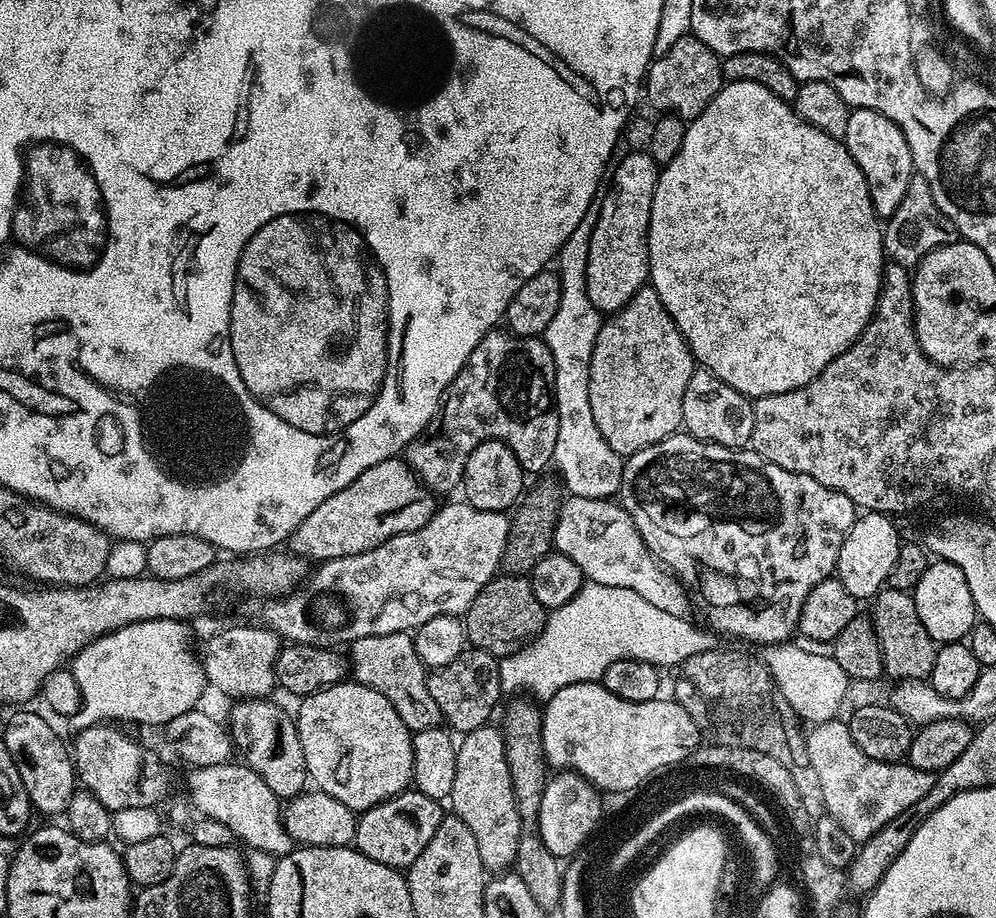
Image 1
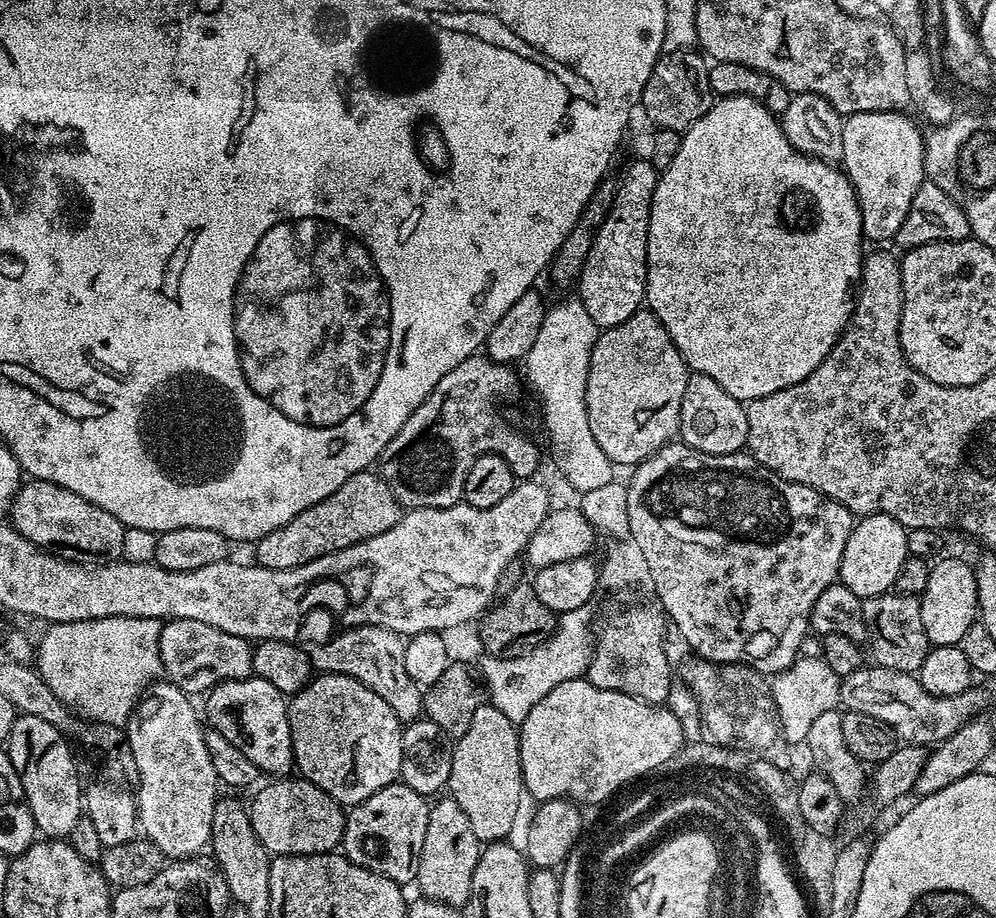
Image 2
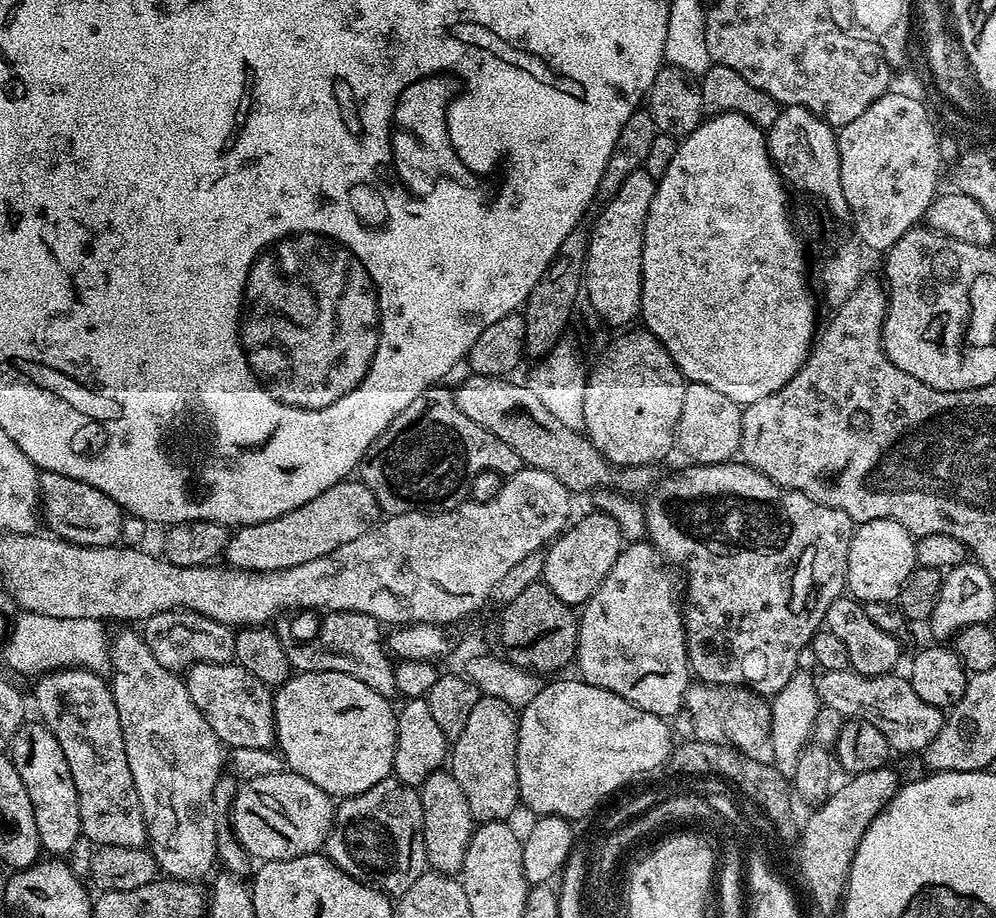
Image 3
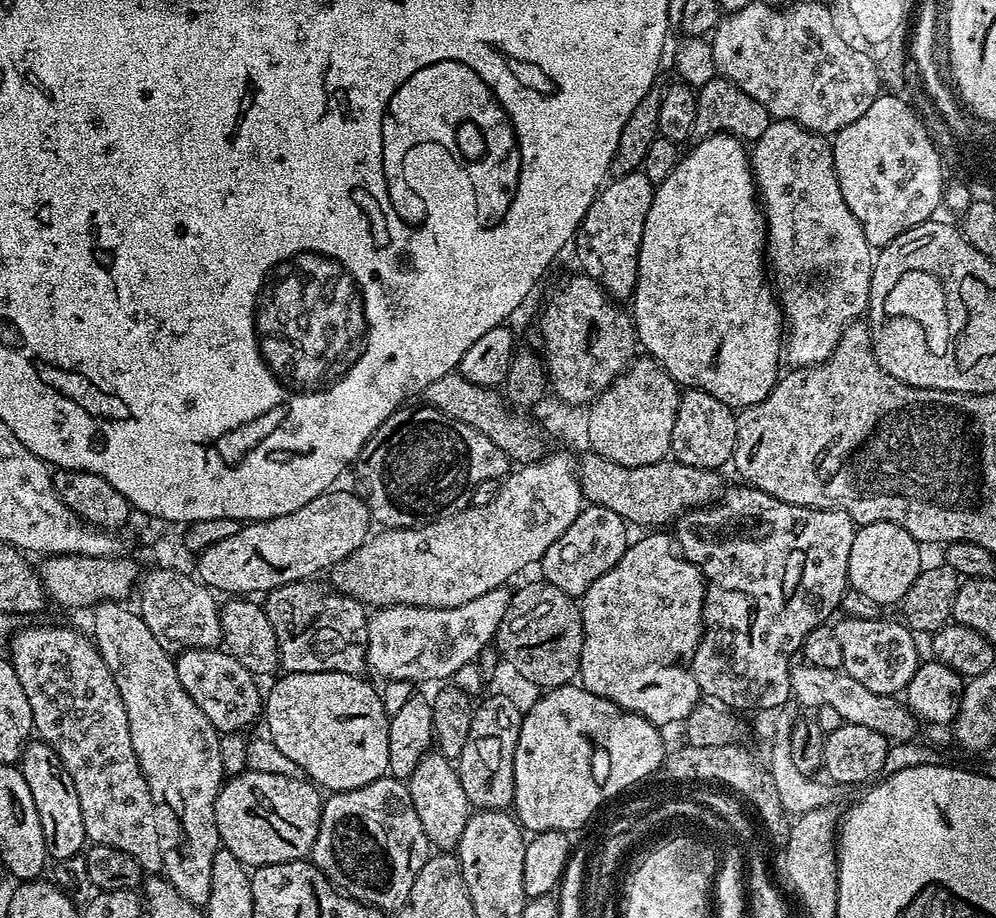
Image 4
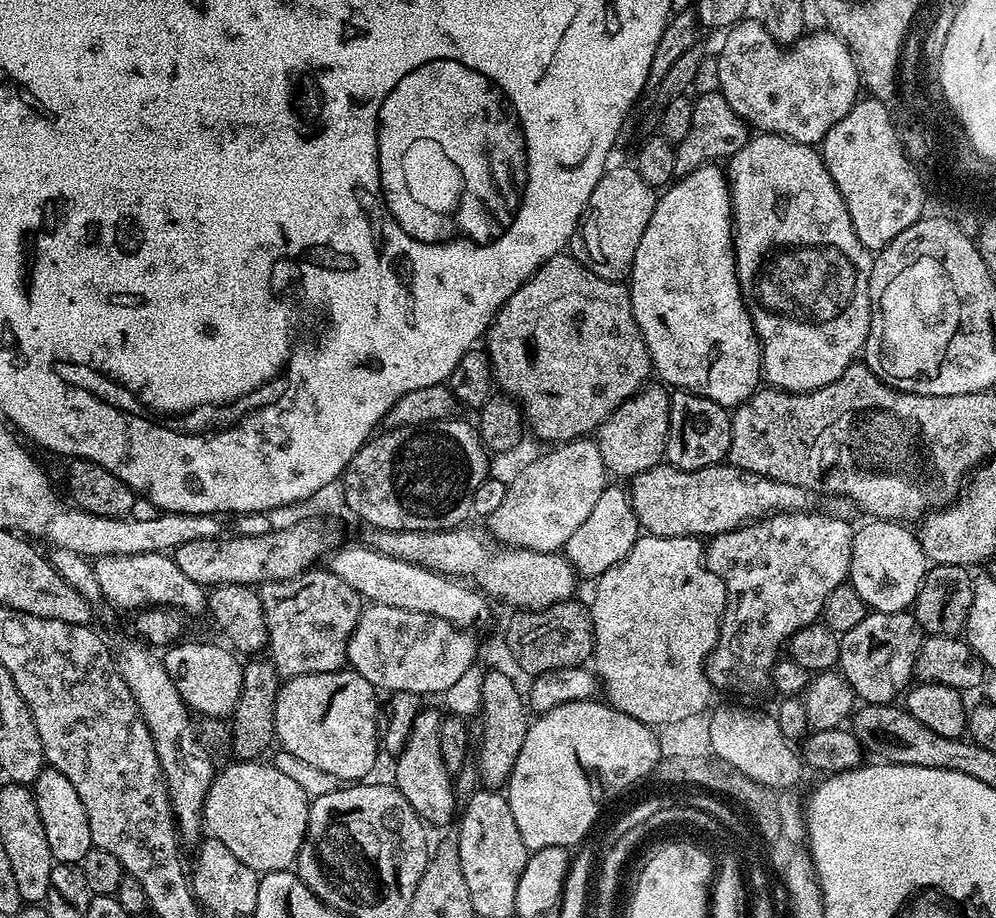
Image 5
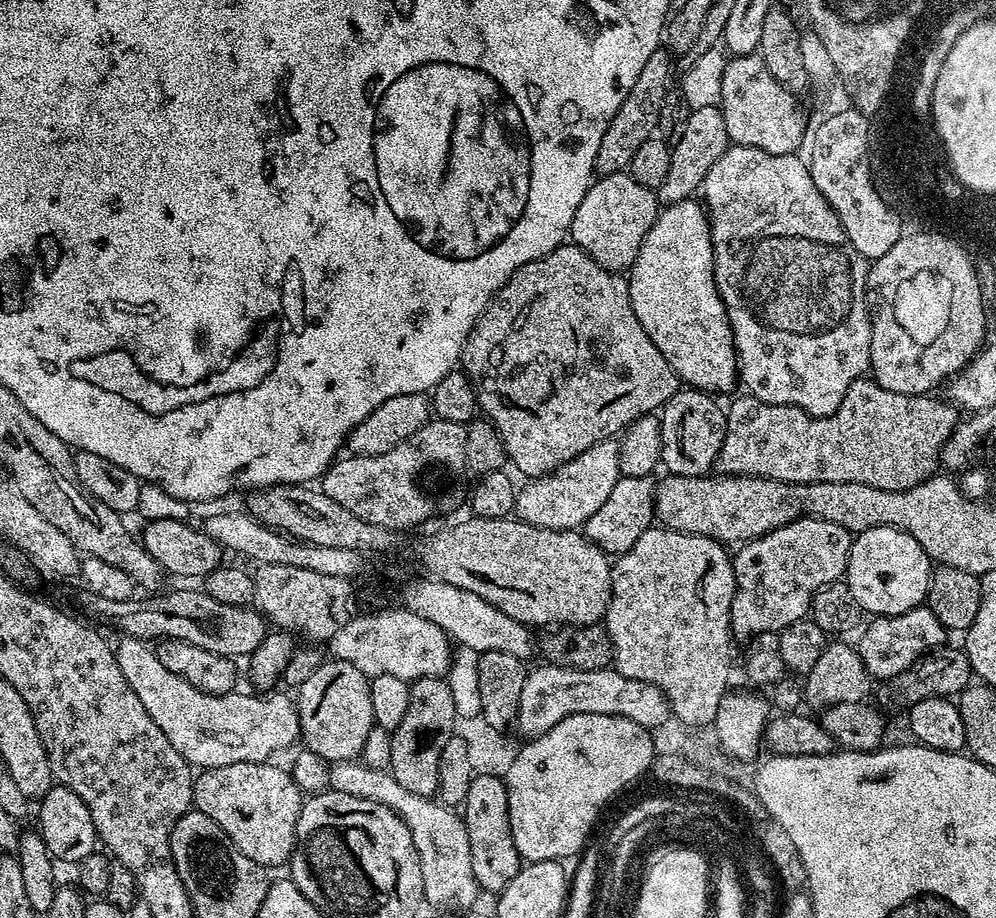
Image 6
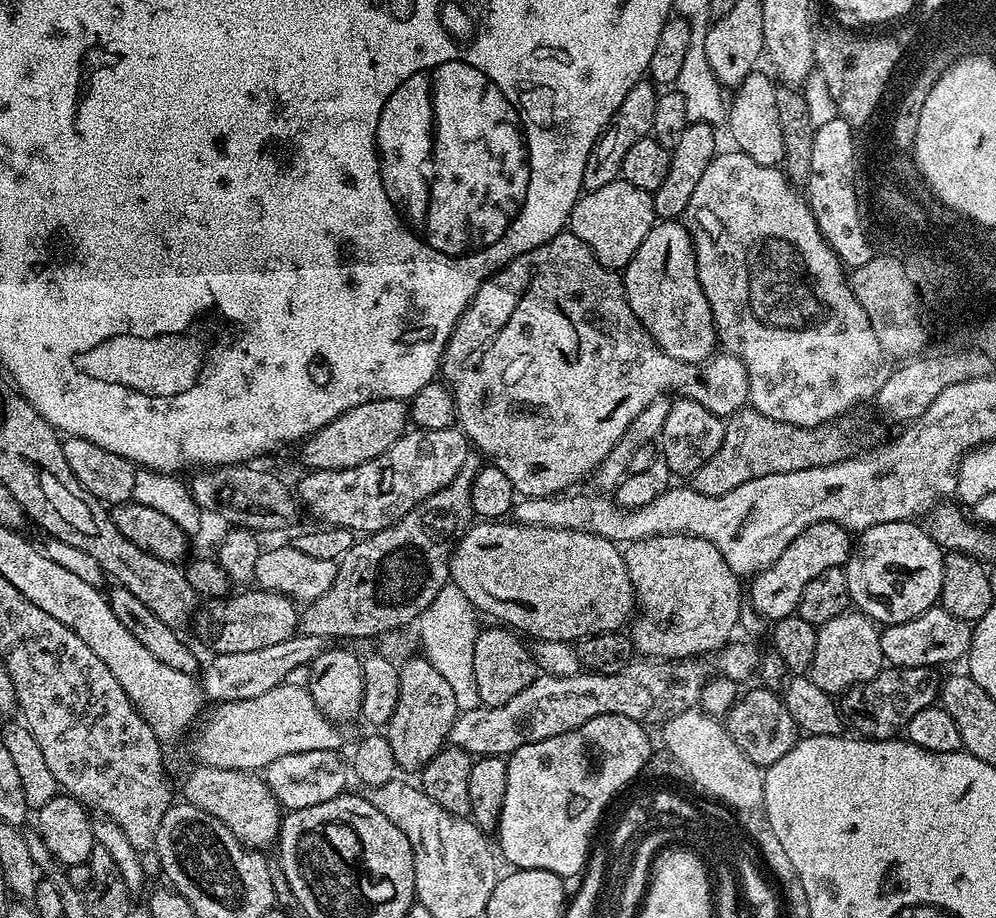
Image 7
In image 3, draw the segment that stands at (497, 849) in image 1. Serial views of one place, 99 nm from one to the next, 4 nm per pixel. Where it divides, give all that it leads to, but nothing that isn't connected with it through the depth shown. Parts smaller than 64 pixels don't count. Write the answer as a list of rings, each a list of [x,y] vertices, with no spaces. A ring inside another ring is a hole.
[[[482,698],[470,710],[470,719],[466,722],[466,730],[455,740],[450,748],[450,771],[458,786],[462,786],[462,794],[466,794],[466,806],[470,806],[470,814],[477,825],[488,824],[492,820],[509,819],[508,815],[521,803],[518,786],[518,766],[516,751],[518,750],[517,713],[501,700]]]

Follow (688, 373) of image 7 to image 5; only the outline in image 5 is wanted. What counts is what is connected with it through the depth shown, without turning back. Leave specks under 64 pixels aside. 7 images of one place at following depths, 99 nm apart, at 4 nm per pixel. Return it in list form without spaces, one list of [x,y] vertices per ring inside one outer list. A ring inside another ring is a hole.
[[[561,254],[550,258],[509,298],[488,327],[487,340],[488,361],[492,364],[492,375],[499,391],[522,406],[527,427],[531,431],[533,428],[540,440],[563,442],[565,440],[578,440],[595,433],[596,429],[600,427],[600,423],[606,418],[610,418],[610,414],[614,414],[614,410],[618,410],[618,406],[622,406],[622,402],[629,400],[635,392],[640,391],[649,383],[648,375],[651,377],[654,372],[648,347],[638,330],[638,322],[634,318],[629,285],[618,280],[598,278],[598,274],[594,274],[594,270],[590,270],[585,264],[581,264],[571,254]]]

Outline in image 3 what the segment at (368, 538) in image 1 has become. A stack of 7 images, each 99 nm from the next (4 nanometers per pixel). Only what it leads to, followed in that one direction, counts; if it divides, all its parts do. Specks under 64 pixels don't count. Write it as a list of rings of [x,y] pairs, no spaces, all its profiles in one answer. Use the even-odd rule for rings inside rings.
[[[356,478],[341,480],[318,494],[318,498],[310,498],[306,506],[298,506],[298,510],[266,522],[237,527],[222,556],[231,567],[245,568],[248,572],[277,572],[302,566],[302,562],[314,562],[314,558],[322,558],[338,550],[338,546],[354,542],[358,534],[366,534],[377,523],[380,515],[376,495],[364,483]]]

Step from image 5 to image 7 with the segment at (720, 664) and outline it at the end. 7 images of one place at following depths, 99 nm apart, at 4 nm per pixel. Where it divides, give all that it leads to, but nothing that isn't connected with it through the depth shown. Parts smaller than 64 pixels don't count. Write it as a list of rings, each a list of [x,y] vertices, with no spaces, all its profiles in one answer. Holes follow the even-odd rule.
[[[818,522],[802,530],[802,534],[798,534],[798,538],[794,538],[794,542],[790,542],[790,546],[782,550],[782,554],[769,568],[751,577],[753,610],[758,615],[765,616],[768,622],[793,615],[797,611],[806,586],[826,570],[843,569],[847,565],[853,547],[854,540],[848,529],[834,522]]]

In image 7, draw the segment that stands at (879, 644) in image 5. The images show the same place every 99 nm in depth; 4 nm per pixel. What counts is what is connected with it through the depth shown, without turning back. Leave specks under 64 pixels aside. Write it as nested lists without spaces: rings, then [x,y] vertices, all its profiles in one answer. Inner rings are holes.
[[[933,606],[926,609],[922,614],[918,614],[918,618],[887,625],[881,631],[880,645],[882,646],[884,659],[889,665],[898,668],[935,669],[937,667],[936,664],[952,664],[955,660],[963,661],[967,657],[970,650],[970,642],[972,641],[972,630],[973,625],[969,621],[962,618],[954,618],[954,614],[950,614],[942,606]]]

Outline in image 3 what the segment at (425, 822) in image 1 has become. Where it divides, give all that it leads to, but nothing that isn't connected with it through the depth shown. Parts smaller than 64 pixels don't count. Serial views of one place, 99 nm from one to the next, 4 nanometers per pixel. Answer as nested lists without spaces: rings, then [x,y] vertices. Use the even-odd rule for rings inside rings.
[[[389,778],[362,794],[341,799],[334,808],[326,855],[350,878],[392,898],[403,895],[429,867],[419,791]]]

